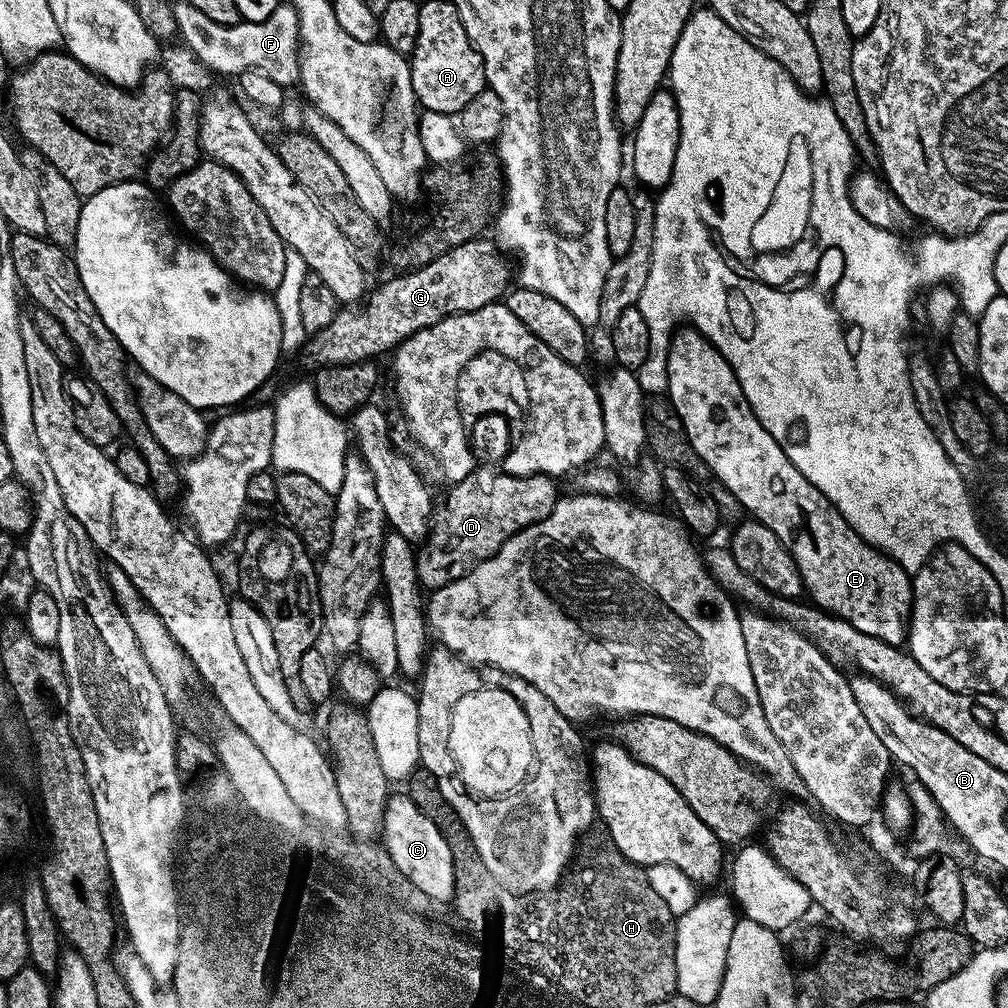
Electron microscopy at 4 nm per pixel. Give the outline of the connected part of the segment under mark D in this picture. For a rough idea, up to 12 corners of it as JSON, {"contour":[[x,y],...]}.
{"contour":[[557,481],[455,485],[416,557],[445,588],[554,510]]}

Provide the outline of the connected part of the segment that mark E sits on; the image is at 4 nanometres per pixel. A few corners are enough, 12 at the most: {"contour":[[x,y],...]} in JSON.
{"contour":[[684,326],[667,399],[809,596],[906,640],[912,583],[786,458]]}

